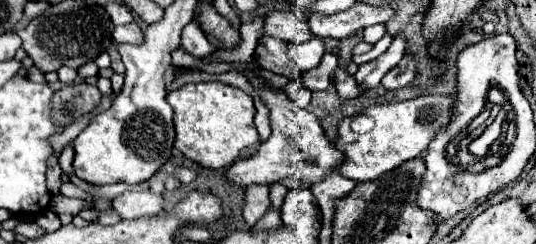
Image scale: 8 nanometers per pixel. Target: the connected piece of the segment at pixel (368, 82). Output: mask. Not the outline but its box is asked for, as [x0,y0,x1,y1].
[354,35,406,91]

